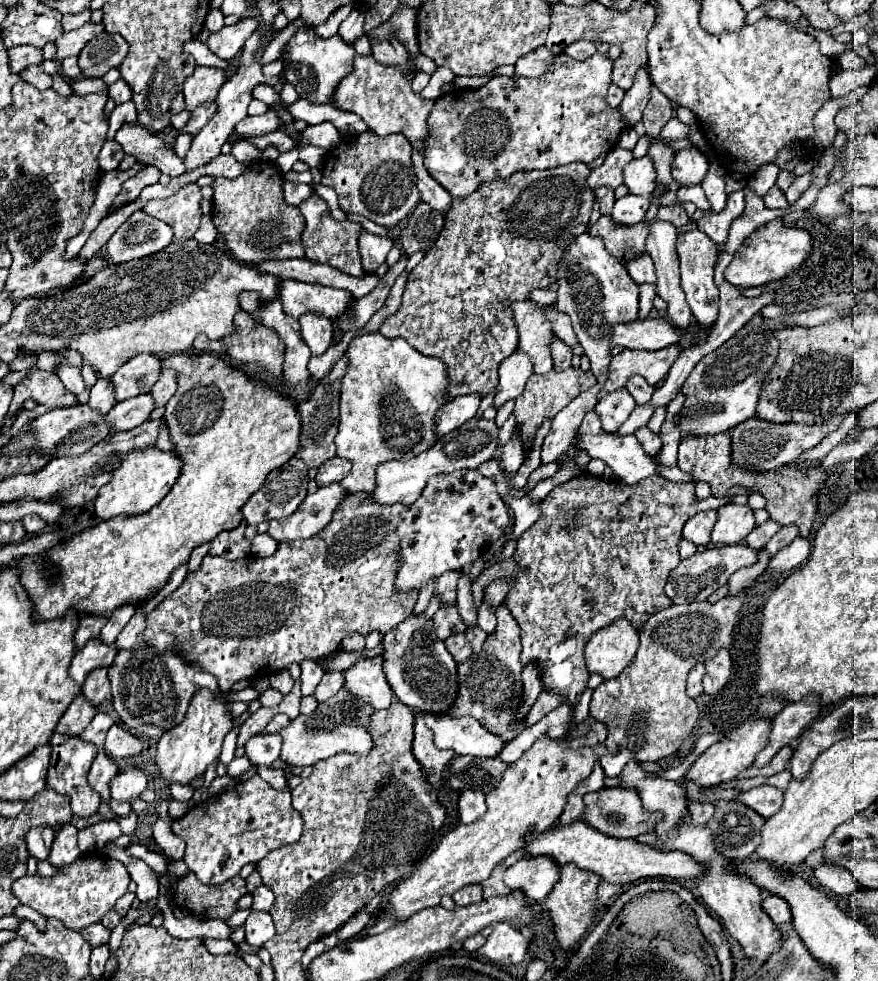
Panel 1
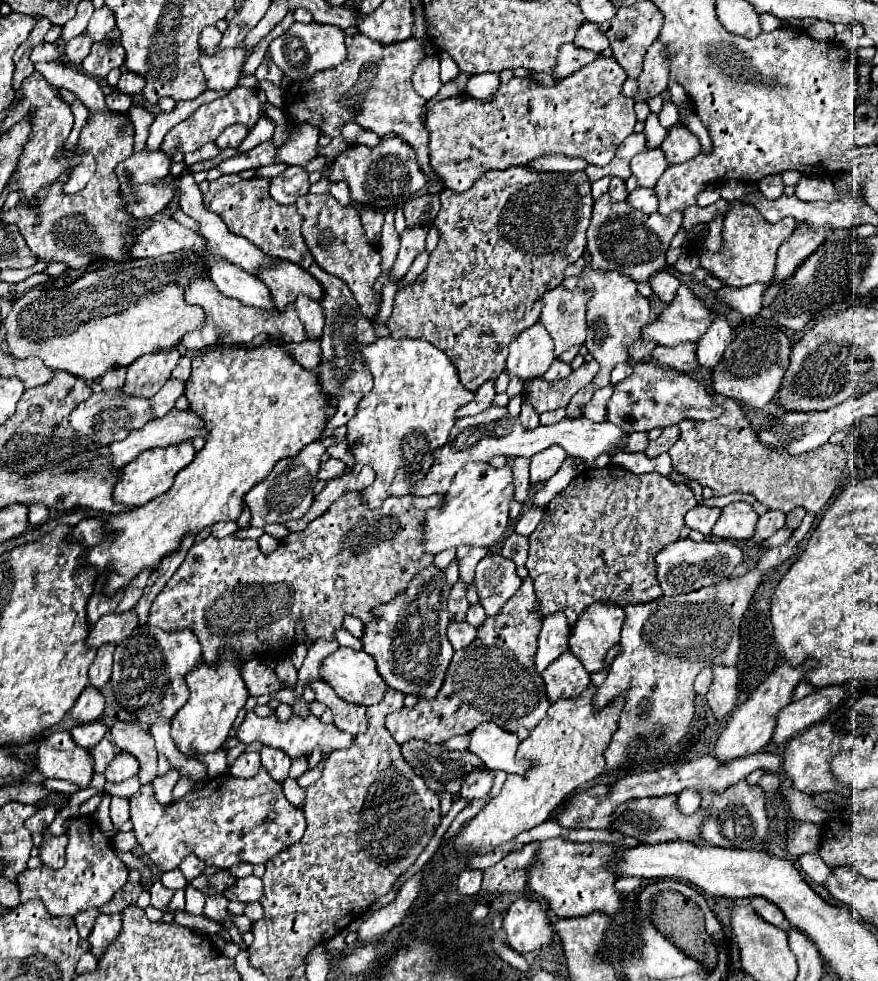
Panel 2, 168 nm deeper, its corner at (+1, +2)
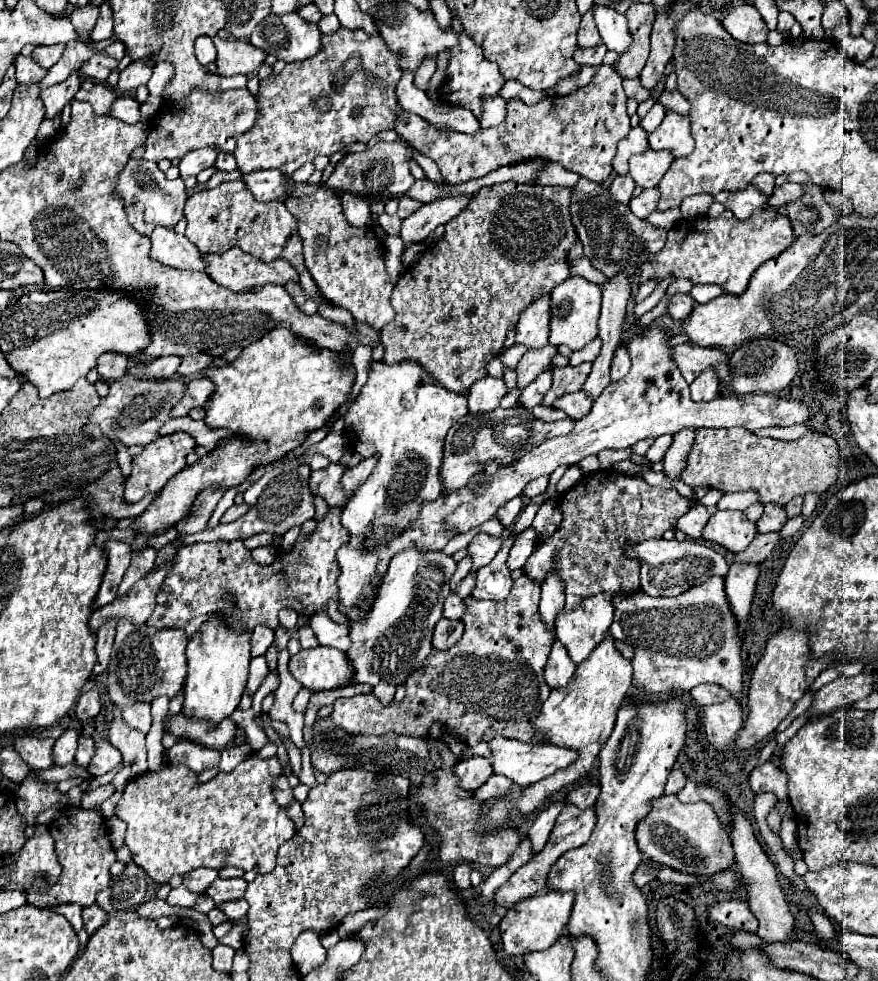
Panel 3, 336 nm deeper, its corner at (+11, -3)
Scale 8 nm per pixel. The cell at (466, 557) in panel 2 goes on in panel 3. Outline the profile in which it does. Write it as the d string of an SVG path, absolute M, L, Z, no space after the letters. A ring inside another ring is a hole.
M484 532L476 534L472 538L472 542L468 544L468 548L466 548L468 556L472 558L472 570L470 572L476 572L480 566L492 562L492 558L500 550L500 546L502 546L500 538L492 538L492 536L484 534Z

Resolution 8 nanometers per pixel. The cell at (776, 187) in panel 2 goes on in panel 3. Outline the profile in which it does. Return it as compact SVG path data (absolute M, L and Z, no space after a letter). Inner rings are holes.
M758 174L758 176L752 180L752 186L758 188L762 194L772 196L772 192L774 192L774 176L772 176L772 174Z

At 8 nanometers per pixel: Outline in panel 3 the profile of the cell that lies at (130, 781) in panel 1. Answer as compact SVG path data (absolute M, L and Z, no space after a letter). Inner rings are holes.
M98 740L96 742L96 754L94 754L88 770L94 776L102 776L102 774L114 770L120 762L122 762L120 750L116 750L108 740Z

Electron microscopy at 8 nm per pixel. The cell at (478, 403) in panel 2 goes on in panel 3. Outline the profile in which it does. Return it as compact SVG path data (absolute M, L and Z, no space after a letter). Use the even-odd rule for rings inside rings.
M484 376L472 384L468 390L468 410L470 414L484 414L496 410L500 398L506 394L504 380L496 380L492 376Z

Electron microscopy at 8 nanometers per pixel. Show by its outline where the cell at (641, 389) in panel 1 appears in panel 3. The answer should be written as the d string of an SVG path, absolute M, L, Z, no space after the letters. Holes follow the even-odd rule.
M620 346L614 354L614 360L612 360L610 378L614 382L618 382L618 378L624 378L624 374L628 374L628 368L630 368L630 358L628 358L628 352L626 352L626 346Z

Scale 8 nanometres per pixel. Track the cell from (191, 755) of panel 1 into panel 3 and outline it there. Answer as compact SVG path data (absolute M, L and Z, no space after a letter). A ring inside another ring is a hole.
M208 622L196 638L190 638L186 648L188 672L184 680L184 704L182 714L186 718L206 720L212 726L218 726L224 718L238 708L242 692L246 690L248 664L250 664L250 634L232 634L220 622Z

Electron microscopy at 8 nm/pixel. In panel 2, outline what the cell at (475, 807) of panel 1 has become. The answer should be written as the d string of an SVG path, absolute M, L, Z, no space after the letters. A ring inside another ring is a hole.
M474 769L468 773L468 777L464 779L462 783L462 791L460 791L460 797L464 799L480 799L480 797L486 797L490 793L490 787L492 787L492 773L488 769Z

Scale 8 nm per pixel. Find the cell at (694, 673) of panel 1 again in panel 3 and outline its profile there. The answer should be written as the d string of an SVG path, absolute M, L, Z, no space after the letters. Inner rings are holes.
M700 684L700 686L692 688L690 694L692 694L692 698L694 698L700 706L712 704L712 702L724 702L724 700L730 696L728 690L724 690L722 686L716 686L716 684Z

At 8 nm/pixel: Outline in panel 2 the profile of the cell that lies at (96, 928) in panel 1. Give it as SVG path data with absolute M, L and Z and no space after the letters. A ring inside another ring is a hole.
M86 909L86 911L80 911L74 919L76 919L76 925L78 925L78 931L80 931L80 937L88 937L90 931L92 931L92 925L96 921L96 915L100 911L98 909Z

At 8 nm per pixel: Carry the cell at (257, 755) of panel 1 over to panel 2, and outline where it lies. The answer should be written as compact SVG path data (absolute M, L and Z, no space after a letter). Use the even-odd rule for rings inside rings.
M264 747L260 751L260 757L262 757L262 765L268 769L270 777L274 781L280 781L284 783L284 779L288 777L288 769L290 769L290 757L286 757L286 753L282 753L280 749L272 749L272 747Z

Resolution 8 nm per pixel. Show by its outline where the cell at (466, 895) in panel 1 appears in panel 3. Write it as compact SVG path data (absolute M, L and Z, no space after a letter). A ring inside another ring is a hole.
M458 864L454 868L454 884L458 890L470 888L470 866L468 864Z

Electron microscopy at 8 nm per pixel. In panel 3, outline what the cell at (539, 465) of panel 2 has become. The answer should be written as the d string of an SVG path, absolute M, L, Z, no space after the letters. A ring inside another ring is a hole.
M540 476L540 478L532 480L532 482L528 482L528 486L524 488L522 494L524 494L526 498L534 498L534 496L542 494L542 492L546 490L546 486L548 486L548 476Z

